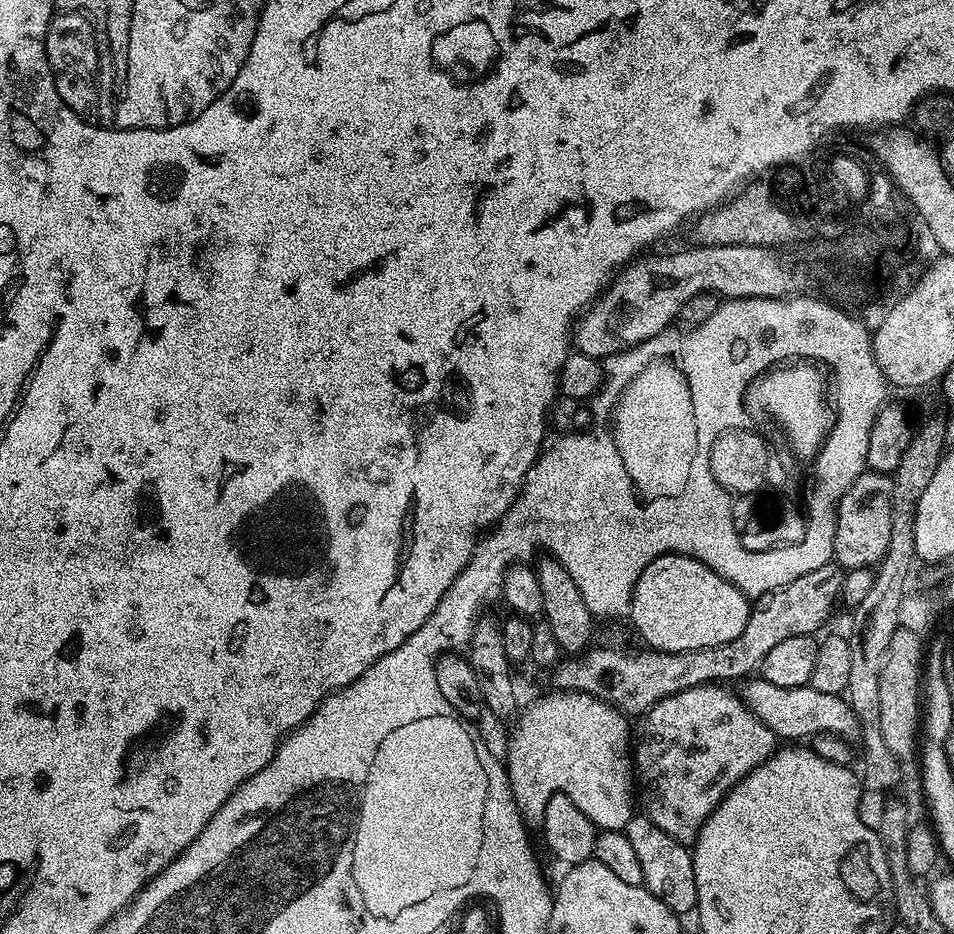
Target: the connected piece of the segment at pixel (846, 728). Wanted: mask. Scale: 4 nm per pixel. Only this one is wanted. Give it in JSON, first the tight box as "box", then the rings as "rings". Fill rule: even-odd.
{"box":[739,678,861,742],"rings":[[[745,678],[739,681],[740,701],[753,712],[781,741],[798,742],[815,735],[835,735],[849,742],[861,735],[859,720],[849,701],[841,695],[823,693],[810,685],[787,688],[774,686],[763,678]],[[757,679],[757,680],[756,680]]]}

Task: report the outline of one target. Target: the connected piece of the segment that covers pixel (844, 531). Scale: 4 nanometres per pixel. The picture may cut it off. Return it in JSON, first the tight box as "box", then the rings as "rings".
{"box":[832,470,893,569],"rings":[[[865,470],[842,494],[836,508],[832,554],[841,569],[872,568],[880,563],[890,543],[893,477]]]}

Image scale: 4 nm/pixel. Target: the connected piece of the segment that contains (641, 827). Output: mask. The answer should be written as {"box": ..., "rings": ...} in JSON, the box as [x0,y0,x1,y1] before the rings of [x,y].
{"box":[626,814,696,913],"rings":[[[644,814],[633,815],[626,835],[630,838],[630,846],[634,846],[634,854],[638,854],[638,863],[642,866],[643,887],[653,892],[671,912],[691,913],[696,907],[696,883],[691,851],[674,838],[670,838],[670,834],[662,831]]]}

